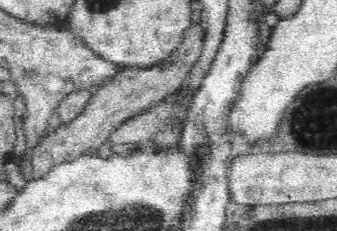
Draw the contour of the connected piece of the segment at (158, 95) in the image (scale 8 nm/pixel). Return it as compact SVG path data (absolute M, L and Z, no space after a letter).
M191 24L184 32L182 43L166 59L149 68L120 67L95 95L91 95L90 101L84 106L84 111L74 121L61 123L55 132L46 136L30 153L32 179L40 179L52 169L52 166L59 163L76 161L84 156L98 156L96 149L127 119L147 112L153 105L176 93L183 83L182 79L188 75L188 71L202 55L202 37L204 37L202 26Z

